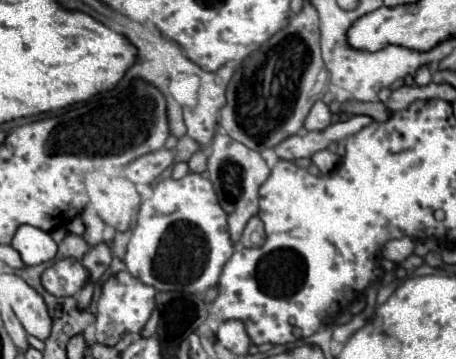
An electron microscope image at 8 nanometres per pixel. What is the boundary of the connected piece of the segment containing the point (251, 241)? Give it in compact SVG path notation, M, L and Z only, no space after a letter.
M252 217L252 219L248 221L244 233L242 233L240 243L242 243L244 247L262 247L264 241L266 241L266 235L264 235L264 225L262 225L262 221L260 221L258 217Z

